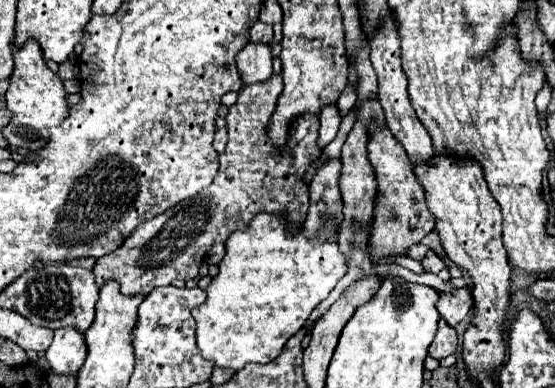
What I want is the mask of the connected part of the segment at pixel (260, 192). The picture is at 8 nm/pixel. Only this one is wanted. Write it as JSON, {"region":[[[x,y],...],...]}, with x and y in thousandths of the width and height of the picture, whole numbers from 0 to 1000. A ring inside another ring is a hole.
{"region":[[[490,191],[483,211],[440,222],[429,237],[429,258],[414,273],[407,299],[414,361],[407,387],[396,397],[396,433],[386,469],[335,521],[256,572],[209,649],[180,665],[169,686],[177,737],[205,716],[216,727],[223,758],[263,763],[285,737],[306,737],[317,716],[332,727],[350,722],[378,634],[386,624],[407,624],[422,593],[440,588],[447,577],[443,567],[454,567],[465,546],[512,546],[512,557],[533,582],[551,567],[559,510],[548,454],[562,418],[580,397],[573,381],[577,309],[569,294],[530,304],[515,376],[497,381],[483,356],[483,325],[505,237],[508,191]]]}

